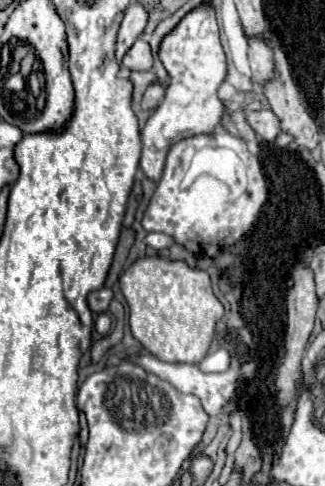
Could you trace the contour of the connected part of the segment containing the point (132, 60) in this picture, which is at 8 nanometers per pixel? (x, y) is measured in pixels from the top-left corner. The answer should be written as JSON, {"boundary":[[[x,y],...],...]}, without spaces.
{"boundary":[[[137,40],[131,50],[125,54],[123,58],[123,66],[129,70],[137,70],[137,72],[145,72],[153,68],[153,56],[151,56],[151,48],[147,42]]]}

